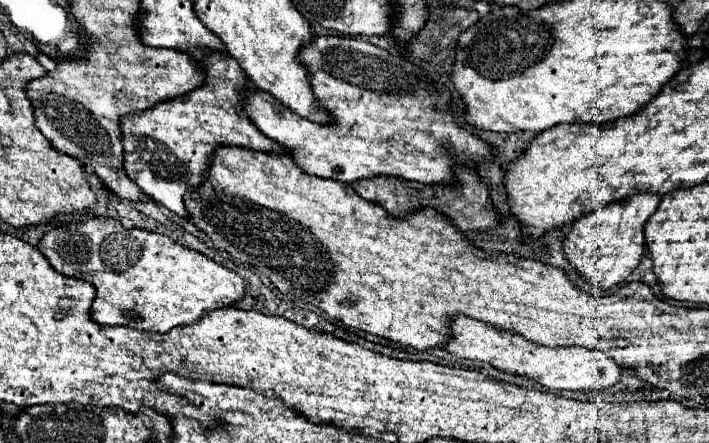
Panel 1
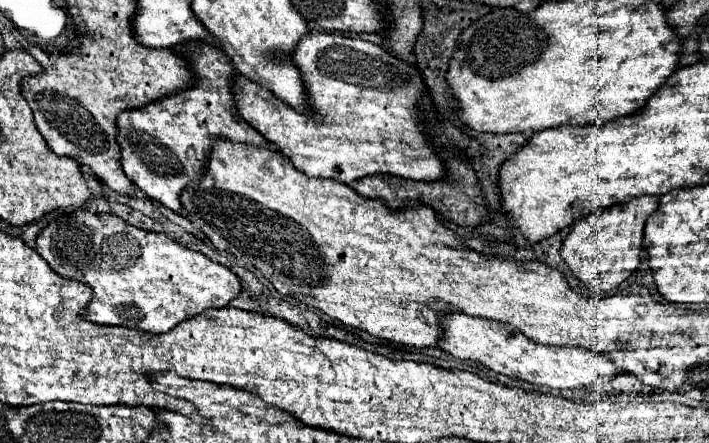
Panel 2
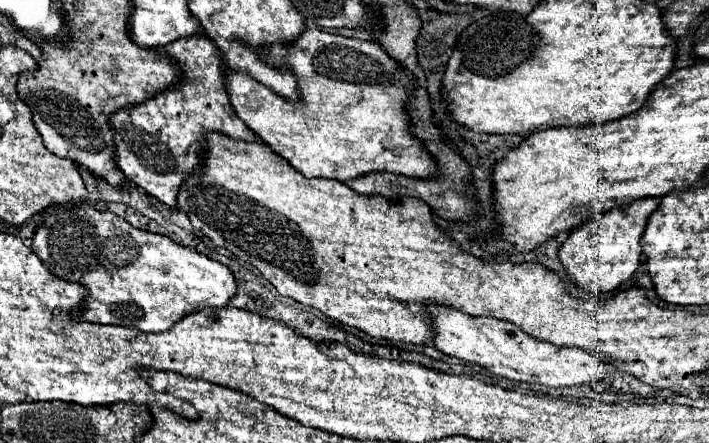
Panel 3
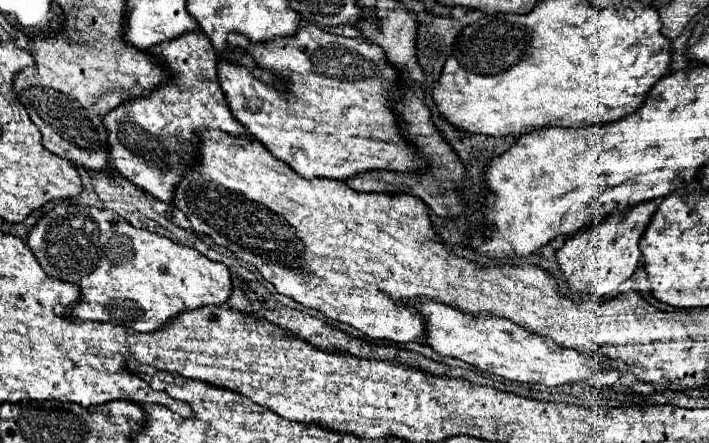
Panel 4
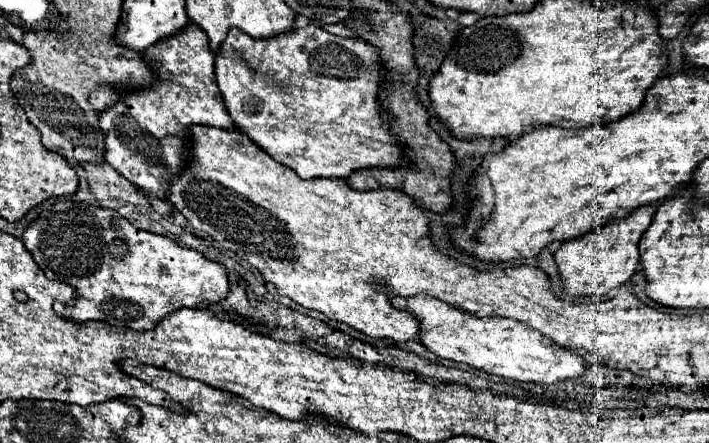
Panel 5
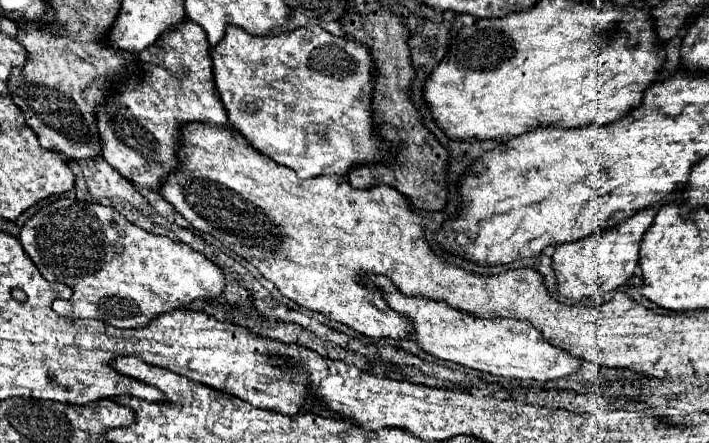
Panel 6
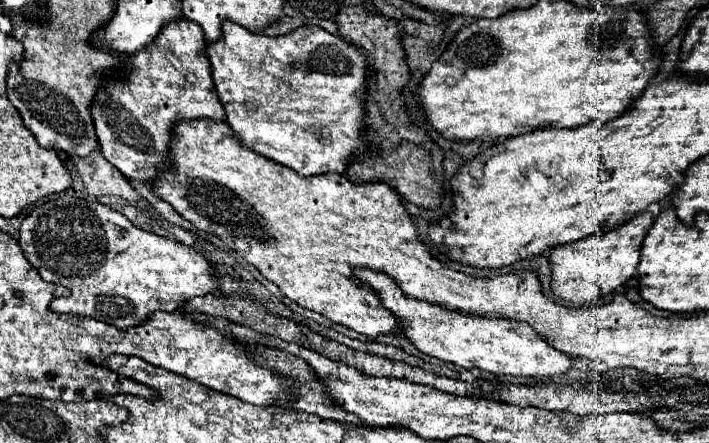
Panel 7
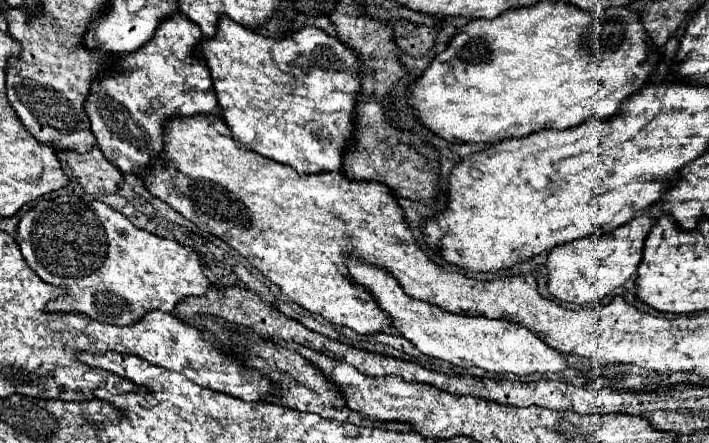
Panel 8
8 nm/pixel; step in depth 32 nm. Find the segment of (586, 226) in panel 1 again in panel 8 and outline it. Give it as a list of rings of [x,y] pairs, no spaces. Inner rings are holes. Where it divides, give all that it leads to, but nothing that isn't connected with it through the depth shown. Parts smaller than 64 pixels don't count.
[[[638,214],[628,224],[616,228],[606,236],[588,236],[580,240],[572,240],[552,248],[548,252],[546,268],[548,268],[548,292],[572,304],[594,304],[608,296],[614,288],[636,276],[636,268],[642,260],[644,240],[652,228],[652,218],[648,214]]]

